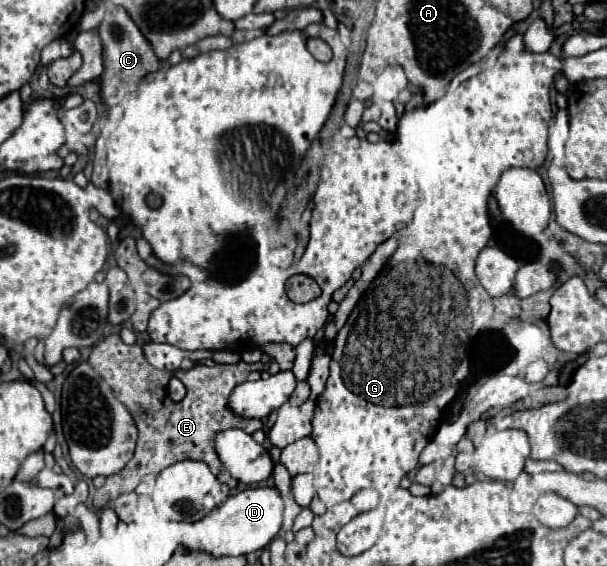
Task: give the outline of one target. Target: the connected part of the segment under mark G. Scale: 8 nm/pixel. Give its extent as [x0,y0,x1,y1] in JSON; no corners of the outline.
[311,35,561,505]

